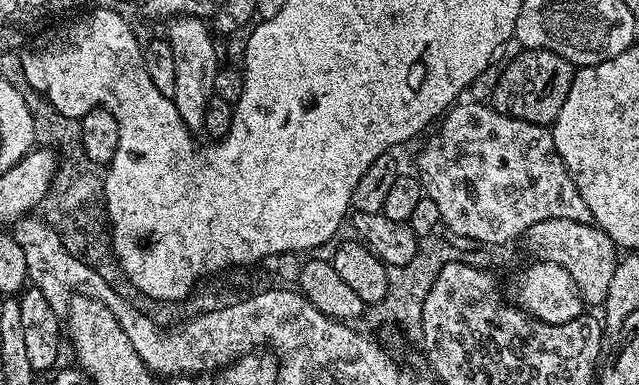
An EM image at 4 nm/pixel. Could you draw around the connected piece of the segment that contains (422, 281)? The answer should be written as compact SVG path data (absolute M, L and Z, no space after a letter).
M440 233L429 234L423 238L417 246L416 254L410 262L403 265L395 265L387 268L388 290L384 300L380 303L372 303L365 313L366 320L379 326L389 320L397 320L405 326L413 340L420 339L422 334L422 304L431 290L436 276L448 262L458 261L461 254L449 242L448 237L443 238Z

